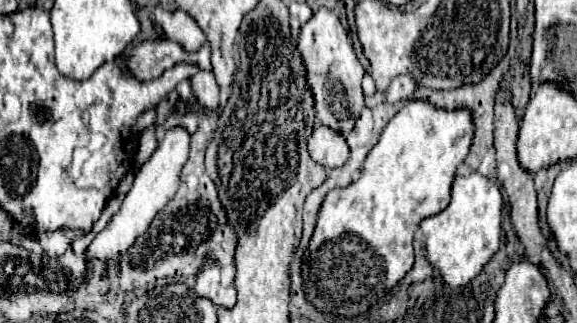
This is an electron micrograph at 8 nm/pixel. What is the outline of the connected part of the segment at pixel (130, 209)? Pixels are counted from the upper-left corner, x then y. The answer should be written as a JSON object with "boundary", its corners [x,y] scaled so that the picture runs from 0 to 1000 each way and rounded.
{"boundary":[[[300,393],[300,399],[286,406],[286,418],[282,418],[282,430],[276,430],[265,480],[237,529],[234,560],[231,560],[224,598],[217,604],[206,653],[189,678],[185,703],[179,715],[172,715],[168,734],[158,746],[158,759],[151,765],[151,777],[147,777],[151,796],[175,802],[185,827],[206,827],[210,789],[220,783],[224,765],[234,759],[237,734],[258,709],[269,666],[276,653],[282,653],[286,635],[307,598],[314,523],[328,492],[328,449],[331,449],[331,412],[321,393]]]}

